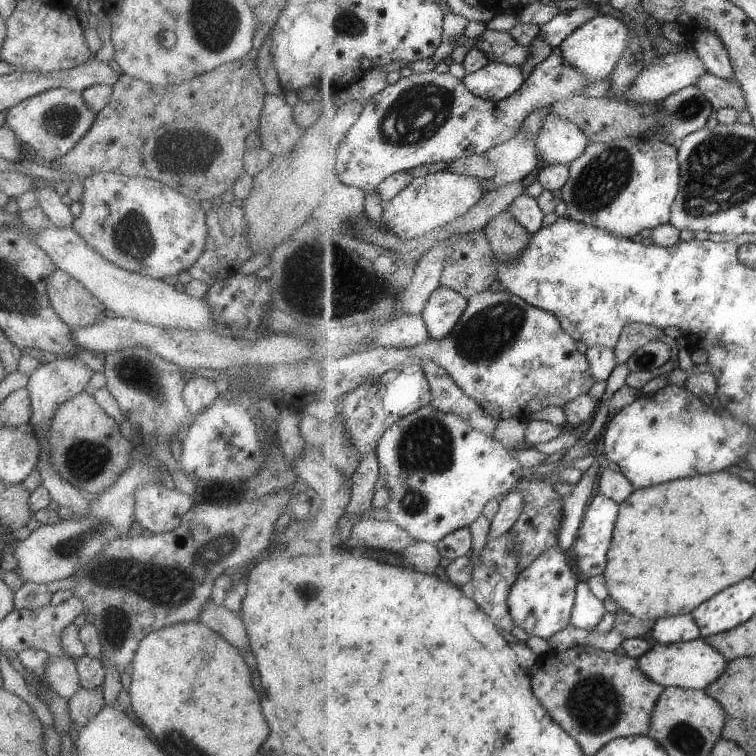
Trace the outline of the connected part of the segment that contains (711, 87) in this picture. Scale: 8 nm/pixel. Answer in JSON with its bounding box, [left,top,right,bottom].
[697,73,749,112]

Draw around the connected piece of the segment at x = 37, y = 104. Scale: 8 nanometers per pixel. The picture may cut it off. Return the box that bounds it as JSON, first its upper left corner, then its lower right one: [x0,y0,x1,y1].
[5,88,97,165]

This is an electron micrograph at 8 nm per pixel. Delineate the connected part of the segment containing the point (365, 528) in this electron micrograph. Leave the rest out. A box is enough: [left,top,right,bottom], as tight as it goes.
[352,519,418,552]

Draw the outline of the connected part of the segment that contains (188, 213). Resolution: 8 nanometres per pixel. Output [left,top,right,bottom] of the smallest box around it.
[73,171,209,279]

